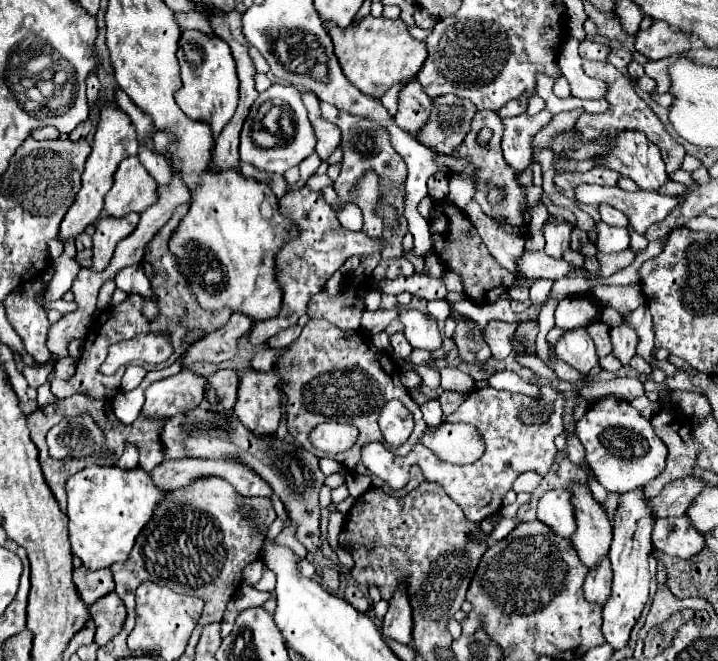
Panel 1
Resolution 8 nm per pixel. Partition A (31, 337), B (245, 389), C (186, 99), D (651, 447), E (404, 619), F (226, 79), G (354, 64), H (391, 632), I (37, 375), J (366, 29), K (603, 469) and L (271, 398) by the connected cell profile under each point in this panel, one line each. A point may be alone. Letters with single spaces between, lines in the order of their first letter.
A
B L
C F
D K
E H
G J
I

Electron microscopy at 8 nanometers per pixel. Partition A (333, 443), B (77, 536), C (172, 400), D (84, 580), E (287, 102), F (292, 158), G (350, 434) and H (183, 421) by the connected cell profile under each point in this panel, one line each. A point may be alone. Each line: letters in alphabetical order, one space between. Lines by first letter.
A G
B
C
D
E F
H

